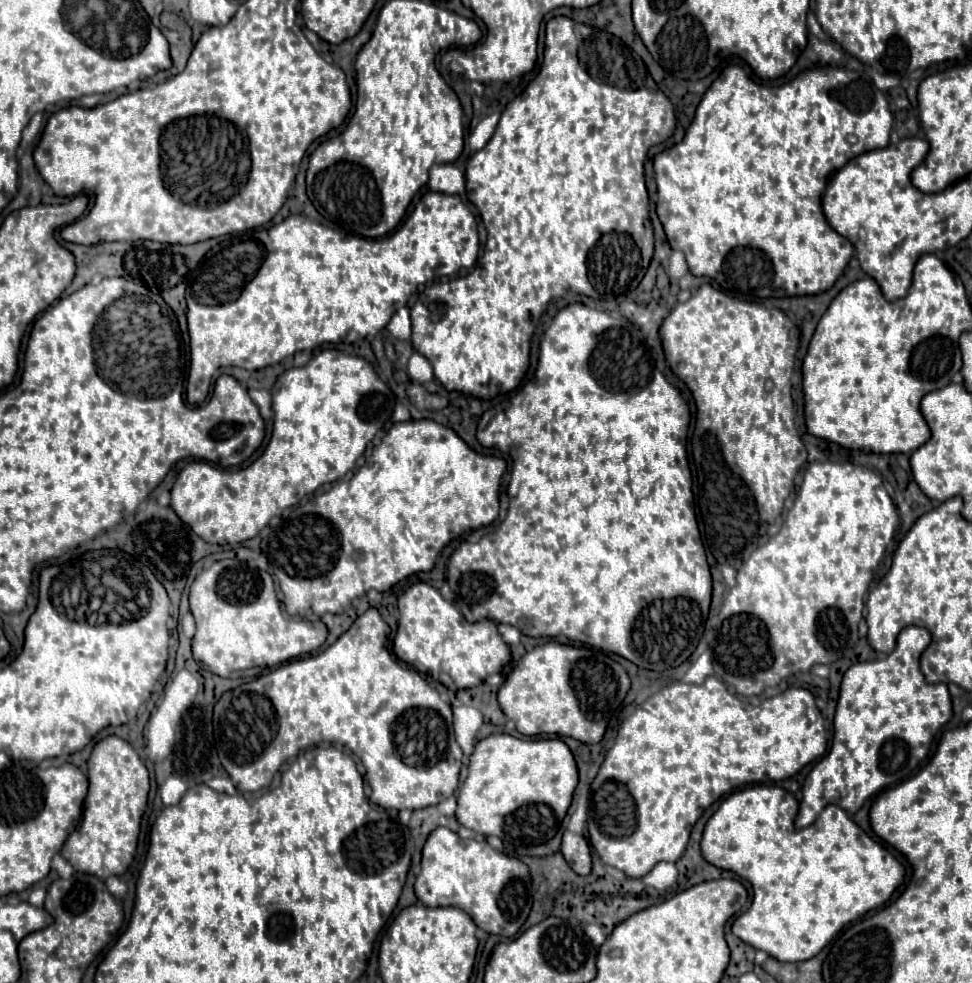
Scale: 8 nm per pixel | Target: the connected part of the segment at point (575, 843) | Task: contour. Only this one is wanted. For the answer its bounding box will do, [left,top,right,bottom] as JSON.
[561,832,591,876]

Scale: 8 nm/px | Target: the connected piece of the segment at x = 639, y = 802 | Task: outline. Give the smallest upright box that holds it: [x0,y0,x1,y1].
[587,676,827,878]

